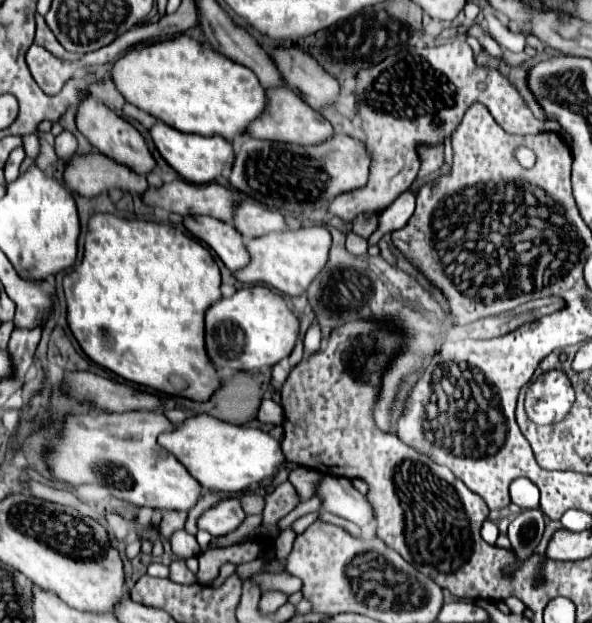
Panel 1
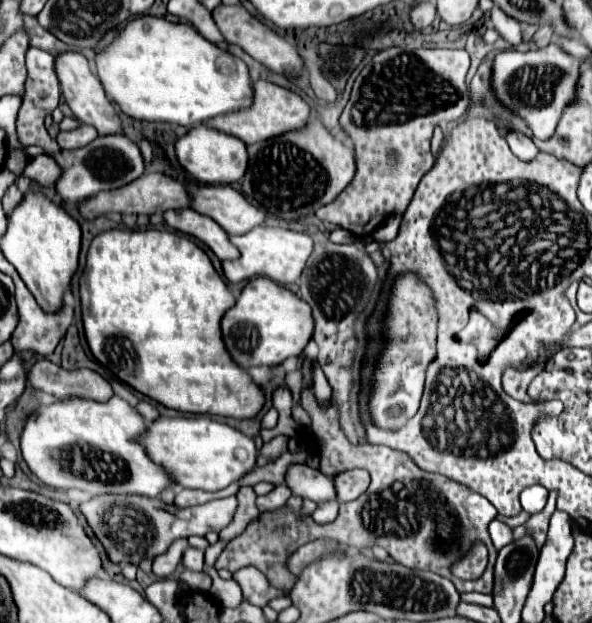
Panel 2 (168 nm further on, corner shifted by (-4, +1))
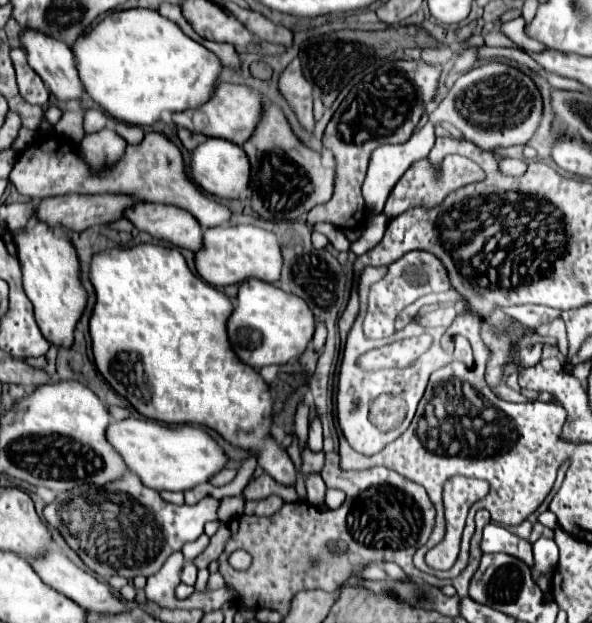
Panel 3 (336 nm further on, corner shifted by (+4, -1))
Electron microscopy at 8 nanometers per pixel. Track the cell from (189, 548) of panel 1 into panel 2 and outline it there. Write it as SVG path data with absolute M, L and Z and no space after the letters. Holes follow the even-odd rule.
M187 548L185 552L183 552L183 566L187 568L187 570L203 570L203 550L199 550L199 548Z

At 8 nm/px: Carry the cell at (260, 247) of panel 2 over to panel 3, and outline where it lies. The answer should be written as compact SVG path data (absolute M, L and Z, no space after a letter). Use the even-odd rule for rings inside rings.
M239 224L239 226L217 226L203 234L203 246L195 252L195 268L199 276L211 286L231 286L241 284L247 278L257 278L263 282L277 282L283 266L283 256L279 242L273 232Z

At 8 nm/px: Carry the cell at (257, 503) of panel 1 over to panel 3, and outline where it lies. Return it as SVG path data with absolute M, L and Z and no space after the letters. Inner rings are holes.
M269 496L265 500L255 500L255 502L245 502L245 514L255 514L255 516L271 516L275 514L285 502L279 496Z

